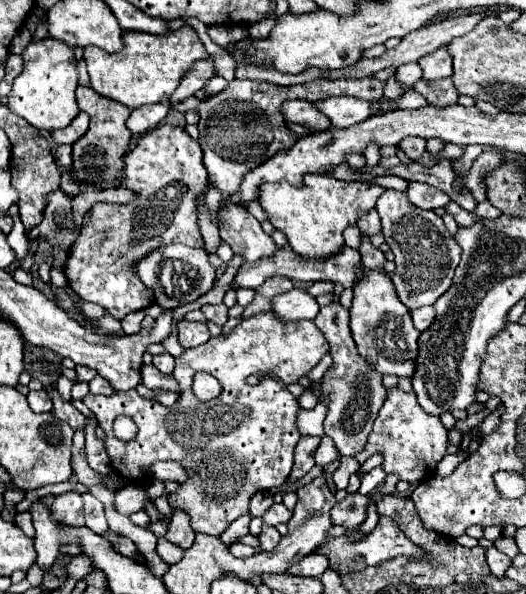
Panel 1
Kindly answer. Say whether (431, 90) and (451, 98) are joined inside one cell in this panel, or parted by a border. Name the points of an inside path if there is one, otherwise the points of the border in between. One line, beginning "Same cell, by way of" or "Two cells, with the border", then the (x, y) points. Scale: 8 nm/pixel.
Same cell, by way of (442, 95)

